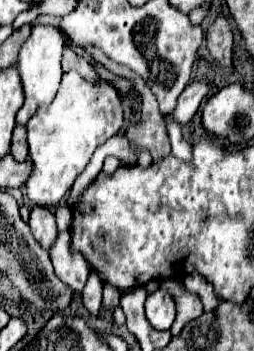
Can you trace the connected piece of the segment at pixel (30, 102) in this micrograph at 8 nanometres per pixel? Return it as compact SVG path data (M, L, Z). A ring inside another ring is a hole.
M32 26L32 34L20 48L20 58L18 58L18 72L24 88L24 104L16 116L18 124L26 124L38 106L52 102L52 98L56 96L62 78L62 64L60 64L62 48L64 48L64 38L56 26Z

